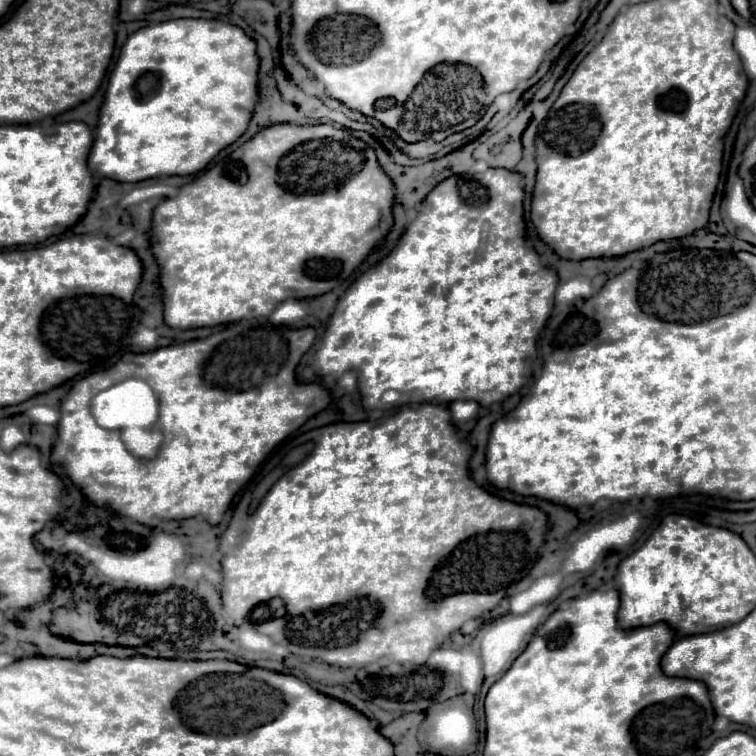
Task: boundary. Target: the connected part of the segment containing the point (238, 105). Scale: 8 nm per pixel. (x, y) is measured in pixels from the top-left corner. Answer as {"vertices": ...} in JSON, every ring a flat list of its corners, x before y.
{"vertices":[[173,19,173,21,150,24,131,33,125,45,121,47,119,59,109,75,105,101,99,109,97,133,95,133,91,153,87,159,89,169,101,177,109,177,121,183,135,183,135,181,163,177,163,175,193,175,197,171,203,171,221,149,225,149,227,145,231,145,235,139,239,139,245,133,255,101,257,101,257,69,259,69,259,59,255,55,255,41,249,39,243,33,243,29,222,19]]}

